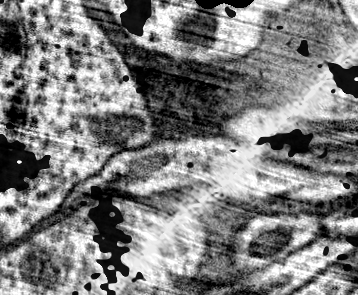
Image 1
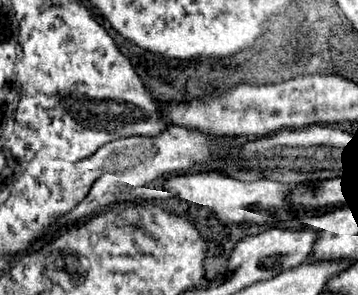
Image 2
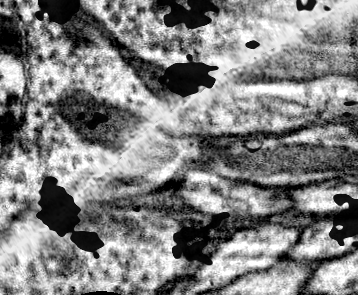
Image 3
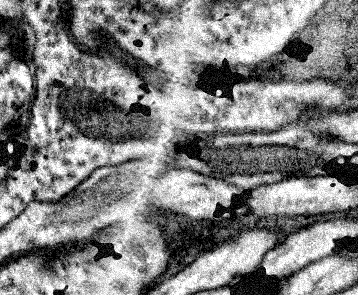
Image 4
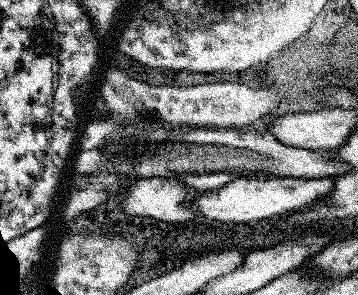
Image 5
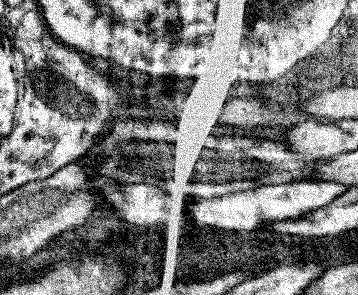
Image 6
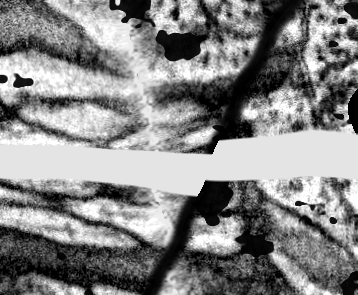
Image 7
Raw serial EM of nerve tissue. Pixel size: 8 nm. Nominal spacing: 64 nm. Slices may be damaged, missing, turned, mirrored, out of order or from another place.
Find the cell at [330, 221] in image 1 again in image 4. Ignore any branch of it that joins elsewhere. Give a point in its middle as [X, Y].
[323, 239]

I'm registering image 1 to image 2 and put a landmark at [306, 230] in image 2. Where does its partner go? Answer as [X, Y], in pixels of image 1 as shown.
[297, 219]

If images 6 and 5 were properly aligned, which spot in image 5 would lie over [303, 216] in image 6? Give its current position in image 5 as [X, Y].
[275, 209]

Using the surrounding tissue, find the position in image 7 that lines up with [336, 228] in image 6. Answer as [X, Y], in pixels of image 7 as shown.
[50, 234]

